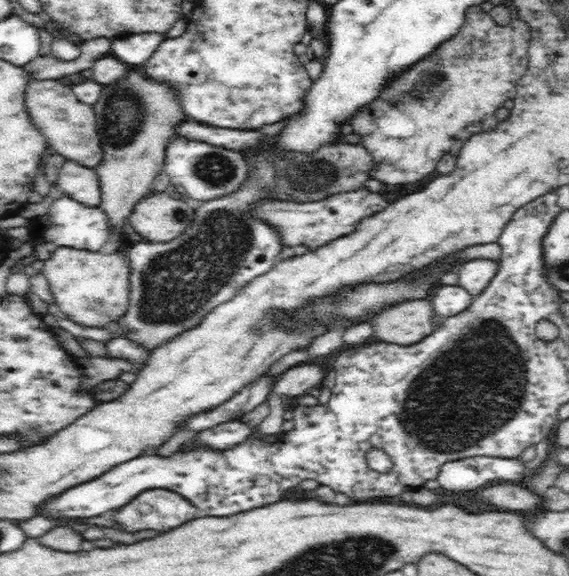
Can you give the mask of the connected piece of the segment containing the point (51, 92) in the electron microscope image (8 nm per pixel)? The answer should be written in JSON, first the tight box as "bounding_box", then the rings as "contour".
{"bounding_box":[26,79,103,167],"contour":[[[30,79],[26,87],[26,111],[34,125],[42,131],[48,145],[62,157],[72,159],[84,167],[100,165],[103,149],[99,140],[96,114],[93,106],[78,101],[73,85],[58,79]]]}

